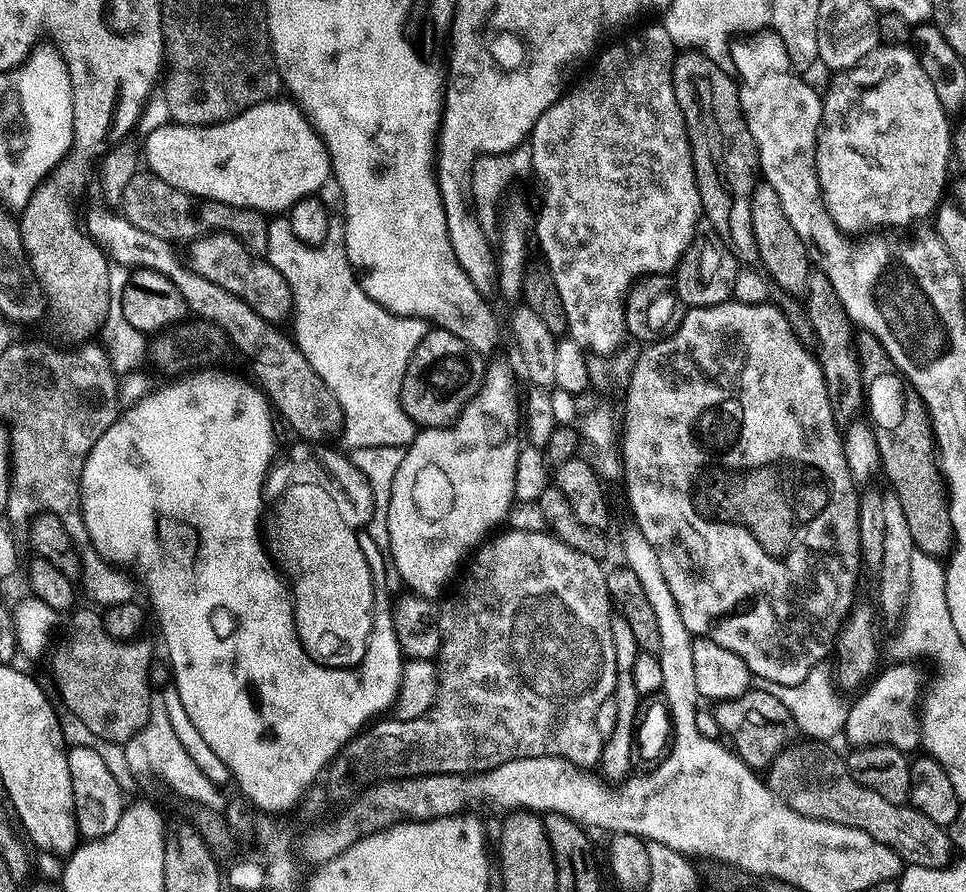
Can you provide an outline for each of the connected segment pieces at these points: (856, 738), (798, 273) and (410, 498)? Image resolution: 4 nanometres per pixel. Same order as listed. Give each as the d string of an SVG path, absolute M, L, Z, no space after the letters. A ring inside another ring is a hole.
M900 663L904 664L896 664L884 673L881 671L849 708L847 705L842 716L842 736L849 740L852 748L869 748L875 744L891 744L899 749L903 749L904 744L917 749L921 747L918 704L916 708L916 699L920 696L920 672L912 665L915 663Z
M767 182L757 183L752 195L752 229L758 258L764 262L763 269L774 281L775 287L785 288L783 291L789 296L807 297L808 284L812 281L814 271L814 264L808 261L809 245L790 224L790 218L782 208L782 198L778 198L778 190L774 190L774 186Z
M489 363L485 367L484 385L448 427L417 431L411 444L405 447L405 458L394 475L386 505L390 564L397 568L403 587L409 593L436 598L455 574L456 567L463 565L469 553L507 521L508 511L516 500L514 480L521 447L522 396L516 393L516 376L508 364Z

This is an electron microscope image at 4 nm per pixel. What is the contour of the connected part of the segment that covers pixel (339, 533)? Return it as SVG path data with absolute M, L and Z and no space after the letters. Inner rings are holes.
M294 486L292 492L283 496L283 503L271 516L272 521L269 524L267 521L266 524L266 544L275 563L283 569L286 576L288 571L292 609L304 642L322 657L337 657L341 663L352 663L364 650L365 632L368 630L368 605L371 604L368 571L372 568L363 560L363 555L355 544L354 532L345 528L336 504L319 488L300 489L299 486Z

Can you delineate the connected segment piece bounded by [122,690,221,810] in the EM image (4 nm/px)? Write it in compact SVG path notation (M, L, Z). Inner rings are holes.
M153 691L146 726L142 726L142 730L138 730L138 734L134 734L129 740L124 741L122 751L124 751L125 766L134 775L148 776L152 773L164 776L165 780L180 795L186 796L190 800L196 800L200 804L207 804L205 807L210 810L221 807L219 792L221 789L214 782L210 782L210 778L206 778L206 774L202 774L202 770L198 770L198 766L194 762L194 758L190 758L186 746L182 746L182 742L178 742L178 734L174 734L174 726L170 726L170 718L166 714L163 691Z

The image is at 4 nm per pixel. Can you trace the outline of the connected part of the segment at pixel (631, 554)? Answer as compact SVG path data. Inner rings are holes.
M629 526L624 532L623 563L634 570L634 574L638 574L638 582L642 582L642 590L646 590L646 599L650 602L650 606L654 606L654 616L658 618L658 632L660 634L658 655L662 662L662 682L664 683L662 696L672 711L672 726L674 728L680 724L680 736L688 736L688 740L696 740L696 732L701 729L701 725L696 720L696 703L701 703L702 698L698 694L694 682L694 654L692 653L694 637L690 630L686 630L686 622L682 622L678 602L674 602L674 594L670 594L670 586L666 586L666 578L662 575L662 566L658 566L658 554L654 554L654 546L650 546L650 542L646 542L644 535L635 526Z

